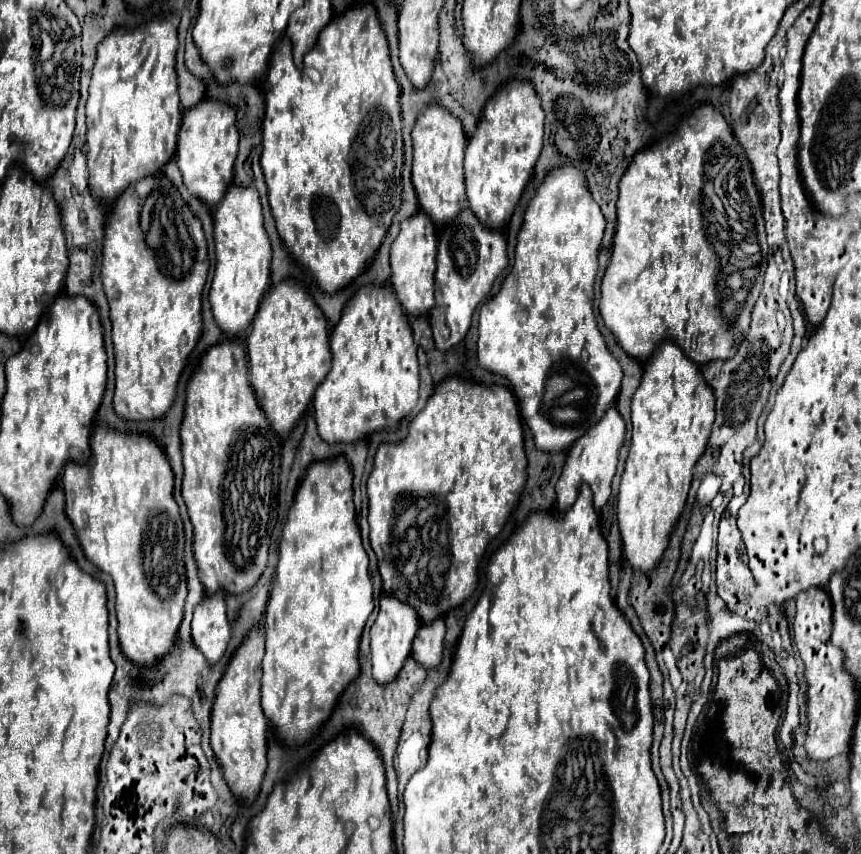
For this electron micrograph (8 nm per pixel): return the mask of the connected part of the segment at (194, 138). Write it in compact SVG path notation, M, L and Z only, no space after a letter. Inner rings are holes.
M203 100L183 114L177 140L177 164L187 190L215 208L233 182L233 164L239 148L239 132L235 128L235 110L217 100Z

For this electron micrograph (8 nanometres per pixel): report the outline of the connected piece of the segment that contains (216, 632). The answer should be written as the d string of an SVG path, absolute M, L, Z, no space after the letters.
M223 592L205 596L199 608L195 608L191 634L193 634L195 646L203 652L209 664L215 666L223 658L231 638L231 626L225 612Z

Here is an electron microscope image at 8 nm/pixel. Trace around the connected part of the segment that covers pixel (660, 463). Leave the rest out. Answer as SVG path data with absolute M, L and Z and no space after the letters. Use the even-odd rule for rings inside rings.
M663 342L659 350L645 362L643 384L639 386L639 392L635 392L633 396L631 416L633 440L619 484L617 520L623 538L623 556L627 564L633 570L651 572L655 566L661 564L661 558L669 546L671 532L685 508L697 460L705 452L715 420L715 394L711 392L711 388L707 388L707 382L703 380L699 366L693 360L689 360L677 344Z

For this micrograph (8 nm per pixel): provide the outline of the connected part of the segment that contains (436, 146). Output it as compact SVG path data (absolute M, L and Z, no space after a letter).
M431 104L423 116L415 122L413 128L413 186L421 204L421 210L433 220L435 226L455 220L461 210L468 207L465 196L465 172L463 172L463 156L465 156L467 136L463 136L461 122L437 104Z

